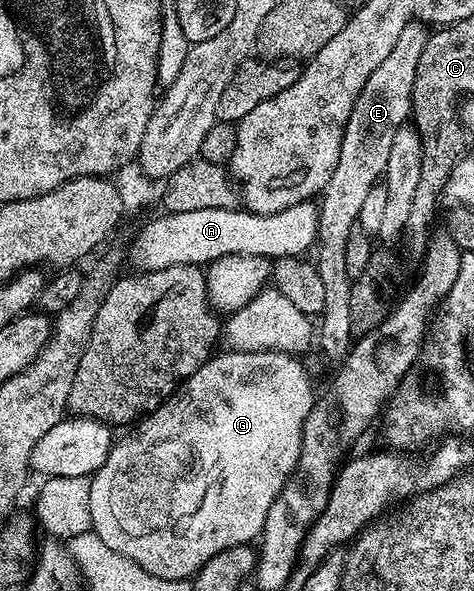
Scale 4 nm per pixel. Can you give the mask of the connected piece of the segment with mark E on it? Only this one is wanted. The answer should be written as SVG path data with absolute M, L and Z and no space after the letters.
M412 20L409 25L401 29L401 34L389 56L385 57L385 60L381 61L377 69L369 75L346 123L345 133L342 135L341 153L338 154L338 163L333 171L333 177L326 183L319 199L315 264L324 283L325 309L319 317L322 325L317 329L317 347L320 347L322 355L329 362L335 363L334 365L346 359L353 345L349 309L349 293L353 277L348 273L348 265L345 263L349 237L358 222L366 194L384 176L387 158L397 129L406 124L410 118L415 69L429 36L430 32L426 24L419 20Z

